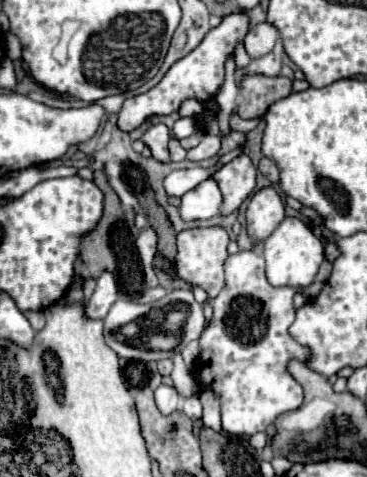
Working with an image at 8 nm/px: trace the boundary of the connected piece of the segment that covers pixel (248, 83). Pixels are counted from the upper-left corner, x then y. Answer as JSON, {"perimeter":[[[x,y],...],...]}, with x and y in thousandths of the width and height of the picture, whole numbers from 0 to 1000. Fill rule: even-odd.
{"perimeter":[[[668,157],[657,166],[662,212],[646,237],[662,249],[717,245],[728,229],[793,195],[793,166],[782,161],[722,161],[722,157]]]}

